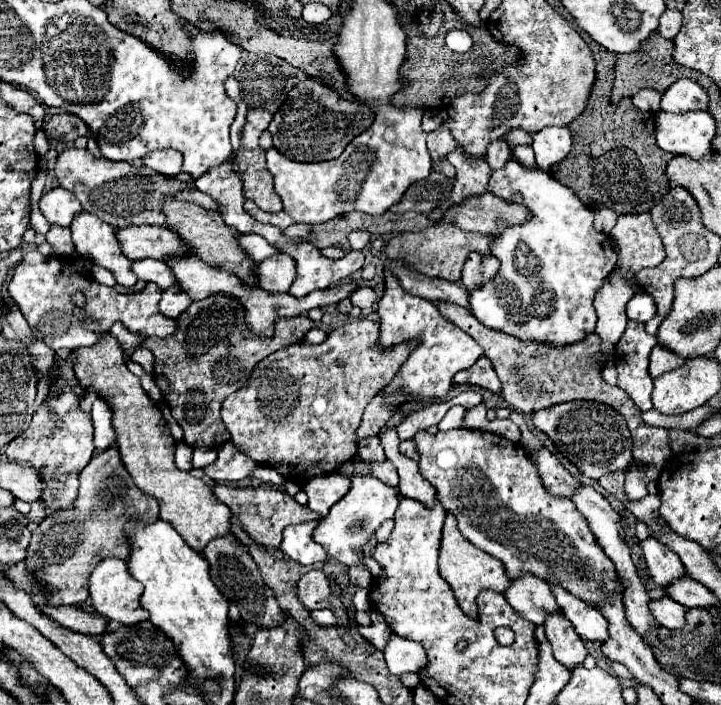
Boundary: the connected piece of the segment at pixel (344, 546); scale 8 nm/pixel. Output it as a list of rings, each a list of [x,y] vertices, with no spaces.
[[[354,474],[354,476],[350,476],[350,480],[352,480],[352,488],[348,490],[348,494],[342,500],[338,500],[332,506],[328,516],[320,520],[320,524],[314,530],[314,540],[318,544],[322,544],[328,550],[328,556],[332,556],[334,560],[338,560],[346,566],[366,568],[366,564],[360,558],[364,544],[376,534],[376,530],[386,520],[394,518],[394,512],[396,512],[398,500],[400,500],[400,490],[396,486],[384,484],[382,480],[378,480],[374,476]]]

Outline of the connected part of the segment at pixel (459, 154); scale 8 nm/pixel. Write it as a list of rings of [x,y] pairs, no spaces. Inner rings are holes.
[[[456,146],[446,154],[446,160],[456,168],[456,182],[450,194],[450,204],[462,202],[472,194],[486,192],[486,182],[492,170],[484,158],[470,158],[462,146]]]

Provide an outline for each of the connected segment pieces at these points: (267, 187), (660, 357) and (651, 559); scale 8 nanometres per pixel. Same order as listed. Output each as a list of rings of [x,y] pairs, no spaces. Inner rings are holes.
[[[262,108],[248,110],[246,126],[242,130],[242,146],[240,146],[238,154],[234,156],[234,170],[240,172],[240,176],[244,180],[244,198],[254,200],[260,206],[260,210],[280,212],[282,210],[282,200],[274,190],[274,178],[272,178],[272,172],[266,166],[266,154],[258,146],[258,136],[260,136],[260,132],[264,132],[268,128],[270,118],[272,118],[272,112],[268,112],[268,110],[262,110]]]
[[[656,344],[656,346],[652,348],[652,354],[650,354],[650,376],[652,376],[652,378],[658,378],[660,374],[664,374],[664,372],[680,366],[682,362],[684,362],[682,356],[678,356],[678,354],[674,354],[672,350]]]
[[[648,536],[640,540],[640,548],[644,552],[650,576],[658,586],[666,586],[666,582],[672,582],[680,576],[684,576],[684,566],[680,558],[662,542],[658,542],[654,536]]]

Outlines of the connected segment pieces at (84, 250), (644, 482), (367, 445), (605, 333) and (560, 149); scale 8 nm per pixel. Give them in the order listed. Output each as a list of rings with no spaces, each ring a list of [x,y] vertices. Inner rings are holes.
[[[82,210],[72,220],[70,230],[80,256],[112,270],[120,286],[130,288],[136,284],[136,276],[130,270],[130,260],[122,254],[116,230],[110,224],[100,220],[96,214]]]
[[[632,470],[628,472],[628,478],[626,478],[626,498],[628,500],[642,500],[646,494],[648,494],[648,482],[650,480],[656,480],[658,476],[658,470]]]
[[[368,436],[360,442],[358,454],[362,460],[384,460],[384,448],[378,436]]]
[[[614,270],[594,298],[594,308],[598,314],[596,332],[602,338],[602,360],[604,362],[608,354],[614,350],[614,346],[618,344],[628,324],[626,304],[632,296],[634,296],[634,288],[630,286],[630,282]]]
[[[544,128],[532,136],[532,148],[536,152],[536,164],[548,170],[552,164],[560,162],[572,144],[572,134],[568,128]]]

